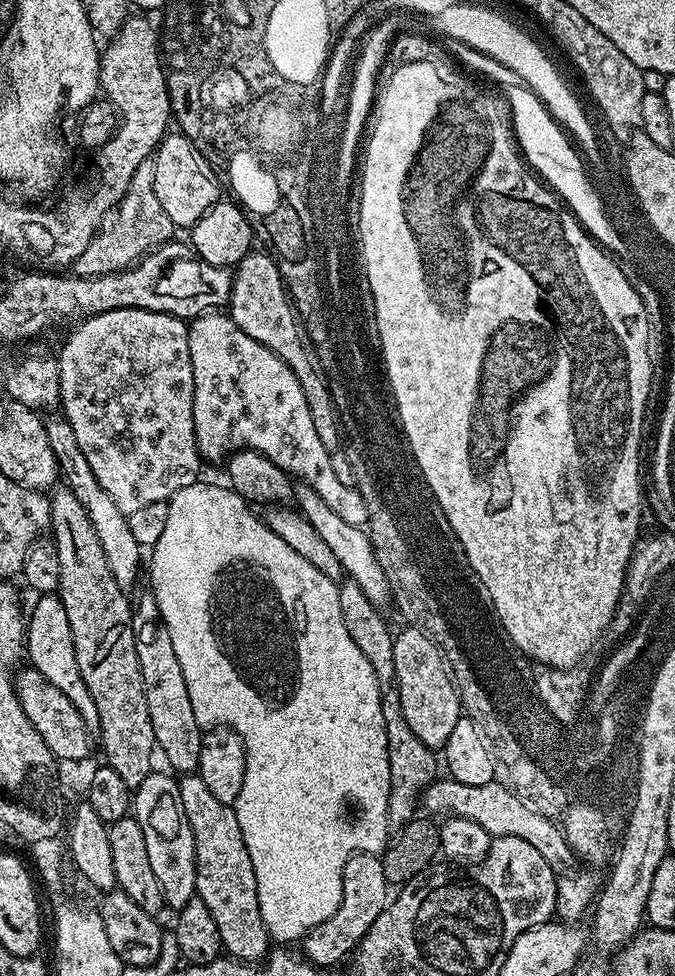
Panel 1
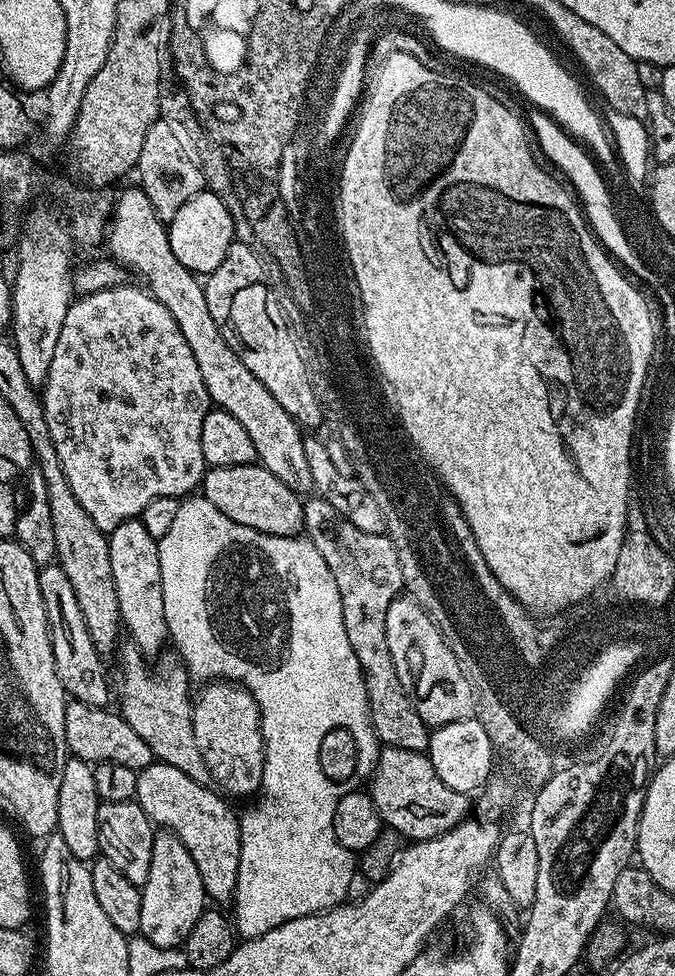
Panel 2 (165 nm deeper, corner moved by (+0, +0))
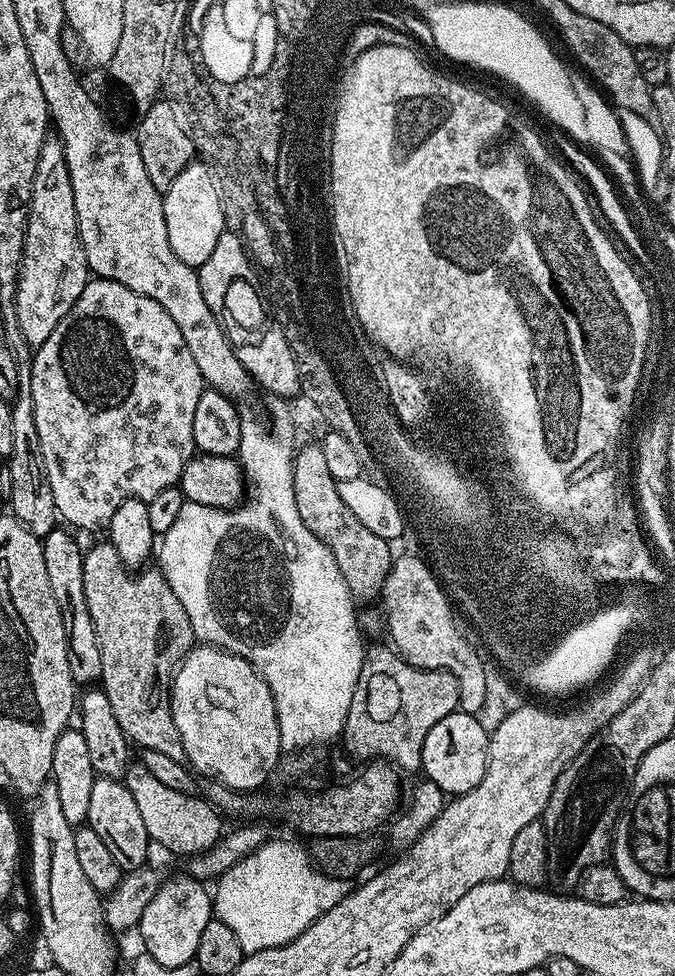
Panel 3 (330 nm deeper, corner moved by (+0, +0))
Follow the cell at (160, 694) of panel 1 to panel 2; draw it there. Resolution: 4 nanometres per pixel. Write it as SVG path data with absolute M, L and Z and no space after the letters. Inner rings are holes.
M139 518L122 522L116 529L107 533L110 550L110 574L114 574L114 590L118 594L118 610L121 625L132 635L131 643L145 658L156 658L165 651L164 643L170 637L166 626L166 602L162 598L162 566L160 565L160 545L142 526Z

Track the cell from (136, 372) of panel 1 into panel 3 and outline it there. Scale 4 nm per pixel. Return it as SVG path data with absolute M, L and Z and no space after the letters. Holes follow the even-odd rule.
M89 279L78 302L74 302L72 309L62 318L62 322L54 326L54 334L50 334L46 342L35 349L31 365L30 391L34 406L34 422L38 426L42 462L48 475L50 490L54 494L54 506L59 519L65 525L73 524L68 526L73 529L85 528L88 532L96 532L99 528L100 531L107 529L114 518L114 510L118 510L122 502L127 500L147 502L162 494L162 490L179 485L180 475L184 473L196 452L194 410L198 410L198 398L202 398L206 385L194 357L190 354L190 346L186 346L186 338L182 338L182 330L178 330L178 322L174 322L174 318L170 318L170 314L166 314L166 310L162 310L158 302L122 286L117 280Z

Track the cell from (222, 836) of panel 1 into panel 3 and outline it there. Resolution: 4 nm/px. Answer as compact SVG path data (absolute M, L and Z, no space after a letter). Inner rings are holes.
M133 762L128 765L128 773L124 775L122 783L130 790L134 803L142 813L142 823L148 831L149 841L161 844L168 852L177 852L185 858L193 858L210 851L219 843L222 837L219 811L207 799L199 800L196 794L179 792L170 786L165 786L146 770L142 762Z

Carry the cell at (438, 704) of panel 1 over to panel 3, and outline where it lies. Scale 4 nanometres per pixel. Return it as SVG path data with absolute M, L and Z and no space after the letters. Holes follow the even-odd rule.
M397 555L392 561L392 569L384 583L382 601L388 615L388 632L395 651L408 664L425 672L449 672L454 676L460 691L461 712L476 714L485 701L485 675L489 671L484 665L481 653L463 631L456 629L452 617L453 605L435 573L418 555Z

